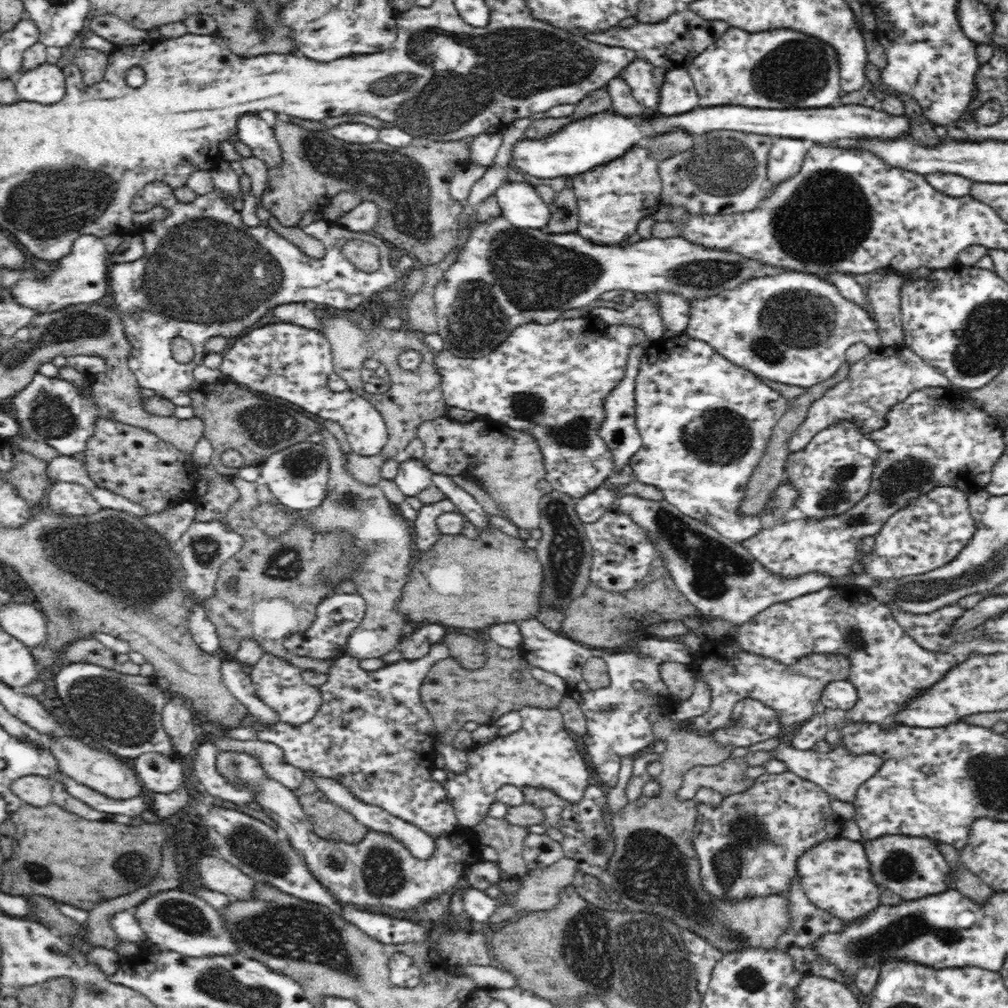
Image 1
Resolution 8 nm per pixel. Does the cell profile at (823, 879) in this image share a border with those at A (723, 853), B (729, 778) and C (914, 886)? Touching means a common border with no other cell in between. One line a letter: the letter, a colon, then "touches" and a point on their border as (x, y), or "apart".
A: touches (809, 848)
B: apart
C: touches (870, 867)

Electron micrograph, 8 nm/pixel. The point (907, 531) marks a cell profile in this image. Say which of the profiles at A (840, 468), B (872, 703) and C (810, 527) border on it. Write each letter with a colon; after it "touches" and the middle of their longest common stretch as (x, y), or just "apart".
A: apart
B: touches (860, 586)
C: touches (919, 497)

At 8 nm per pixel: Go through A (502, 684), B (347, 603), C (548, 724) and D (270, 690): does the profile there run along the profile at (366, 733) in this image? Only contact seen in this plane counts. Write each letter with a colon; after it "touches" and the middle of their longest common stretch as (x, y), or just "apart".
A: touches (422, 699)
B: touches (338, 657)
C: touches (452, 804)
D: touches (311, 717)

